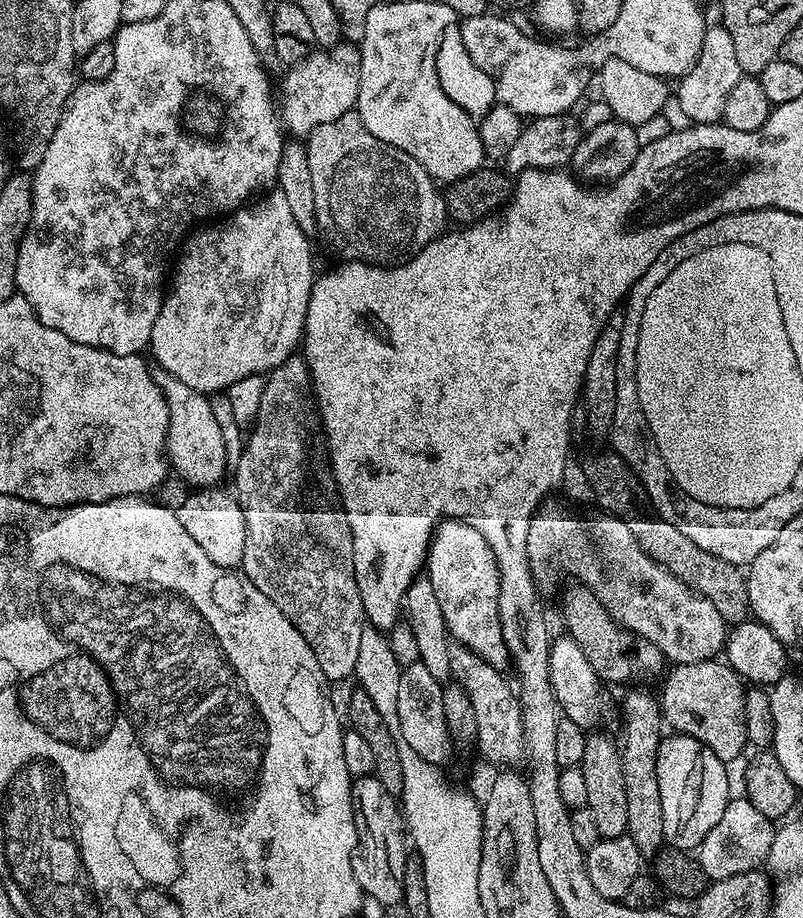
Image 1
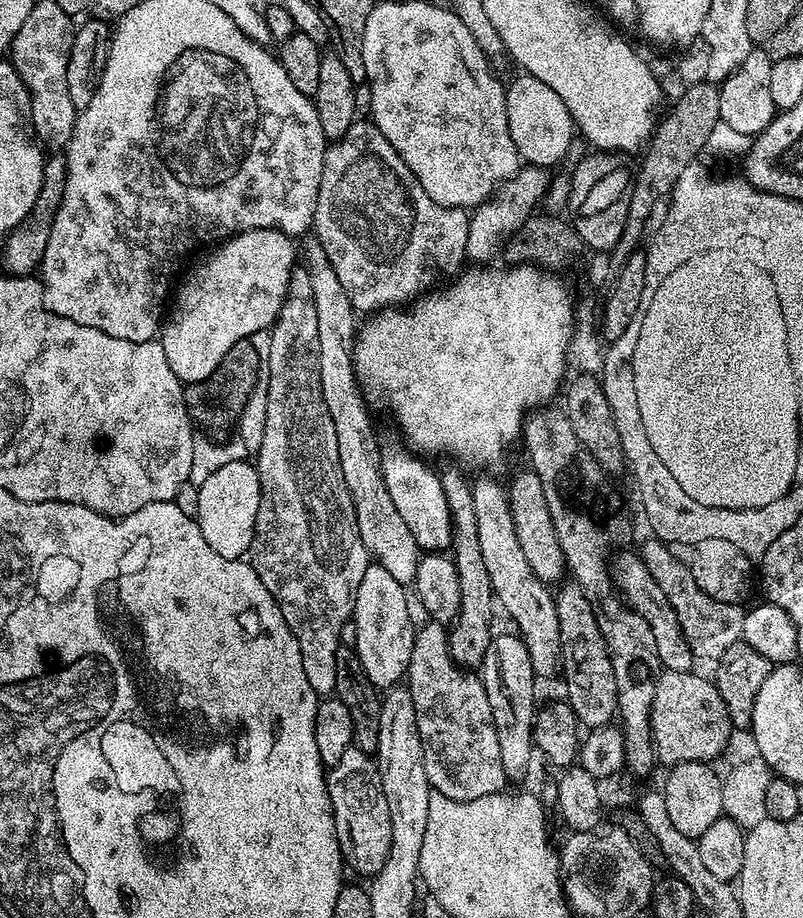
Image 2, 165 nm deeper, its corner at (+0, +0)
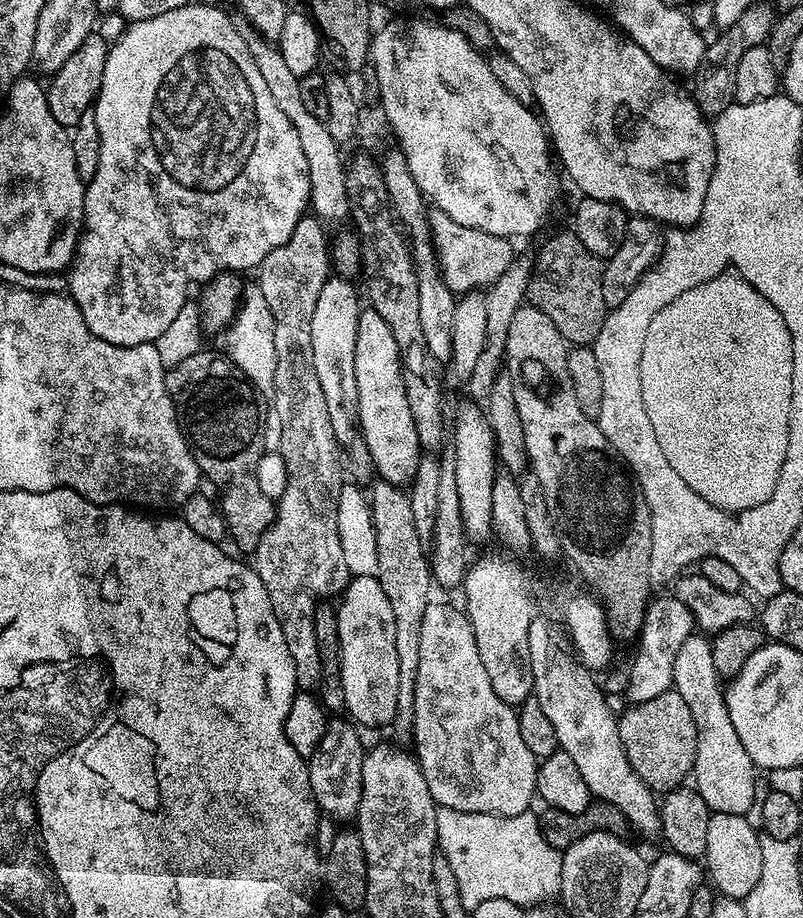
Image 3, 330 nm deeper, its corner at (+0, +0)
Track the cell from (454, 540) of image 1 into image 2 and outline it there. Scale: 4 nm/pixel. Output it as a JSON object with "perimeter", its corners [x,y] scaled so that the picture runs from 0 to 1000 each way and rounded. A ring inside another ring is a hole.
{"perimeter":[[[502,483],[498,484],[478,484],[473,489],[473,511],[486,544],[491,546],[501,569],[506,569],[511,582],[516,582],[516,590],[524,599],[562,598],[560,551],[555,547],[547,517],[542,513],[538,515],[519,493],[509,490]]]}

